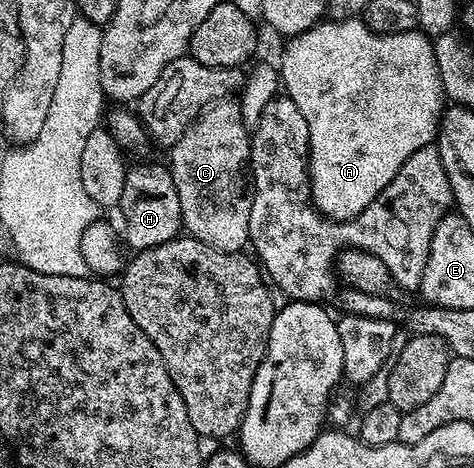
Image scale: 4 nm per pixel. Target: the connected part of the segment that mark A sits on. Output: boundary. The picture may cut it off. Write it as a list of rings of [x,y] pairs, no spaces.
[[[360,17],[341,18],[338,20],[322,20],[317,25],[312,26],[307,32],[290,37],[285,46],[285,51],[281,54],[279,61],[279,82],[284,93],[299,107],[299,112],[303,112],[303,120],[307,120],[307,132],[309,133],[309,191],[313,197],[313,207],[325,218],[330,218],[332,222],[349,222],[363,208],[372,204],[379,192],[395,180],[399,168],[419,148],[430,145],[437,136],[437,123],[440,122],[443,113],[443,91],[439,80],[439,68],[435,64],[435,52],[429,35],[422,33],[420,29],[411,32],[399,32],[398,34],[376,34],[367,28]]]

